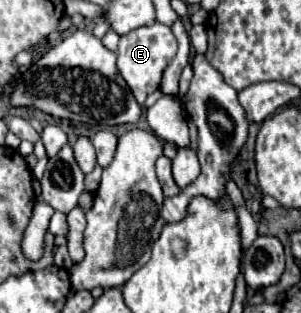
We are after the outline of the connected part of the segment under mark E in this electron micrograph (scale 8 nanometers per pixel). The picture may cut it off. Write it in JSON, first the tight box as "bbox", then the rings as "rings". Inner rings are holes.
{"bbox":[117,22,177,106],"rings":[[[155,22],[153,26],[137,28],[125,36],[121,36],[119,50],[117,50],[117,68],[119,68],[121,76],[125,78],[125,82],[129,84],[135,100],[141,106],[143,106],[145,98],[159,88],[161,74],[167,68],[167,64],[173,60],[175,52],[177,52],[177,40],[175,40],[171,28],[165,24],[159,24],[159,22]]]}

